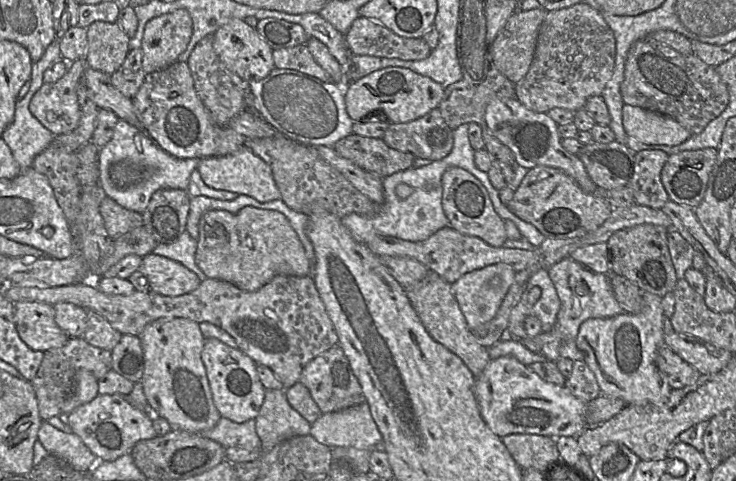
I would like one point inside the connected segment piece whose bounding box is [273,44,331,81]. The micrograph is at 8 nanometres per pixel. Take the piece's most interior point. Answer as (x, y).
(299, 58)

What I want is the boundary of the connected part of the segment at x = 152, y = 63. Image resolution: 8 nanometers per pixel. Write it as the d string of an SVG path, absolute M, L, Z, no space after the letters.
M177 9L147 22L141 49L141 69L146 73L161 70L178 61L193 32L193 21L186 9Z

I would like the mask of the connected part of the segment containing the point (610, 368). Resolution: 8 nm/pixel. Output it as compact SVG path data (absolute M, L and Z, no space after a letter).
M642 292L641 300L642 308L636 314L623 313L611 318L585 320L579 327L575 344L584 355L583 361L594 374L601 395L622 399L627 405L664 404L672 388L656 365L656 352L663 344L663 328L666 320L661 305L662 298Z

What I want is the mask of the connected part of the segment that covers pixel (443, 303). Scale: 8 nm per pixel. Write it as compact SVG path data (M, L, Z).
M429 270L424 279L406 287L405 293L432 339L458 356L474 378L477 378L490 362L490 357L487 348L478 344L472 336L452 293L451 284L442 279L437 273Z

